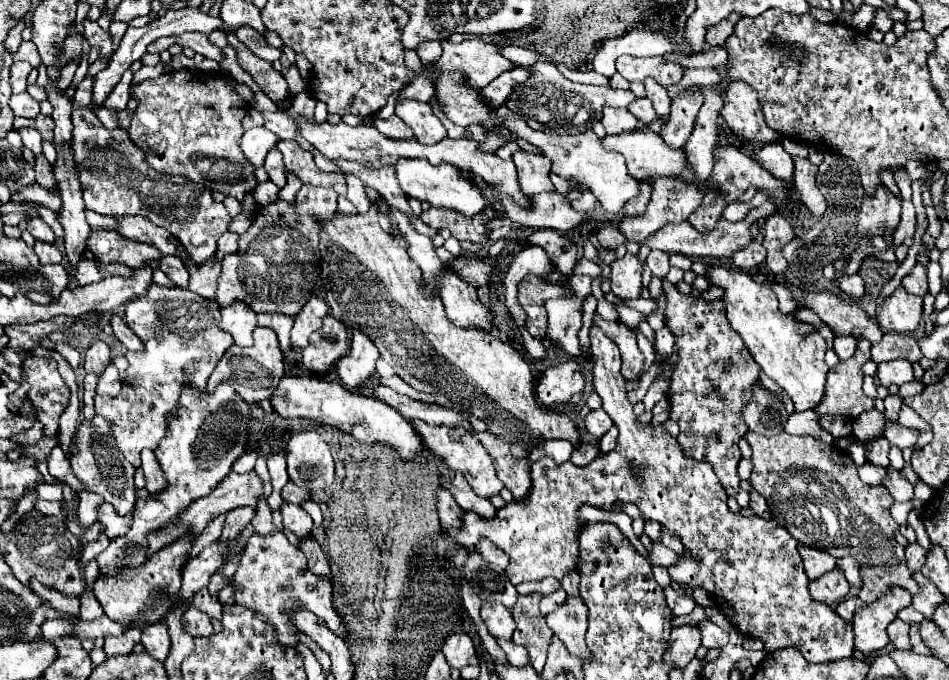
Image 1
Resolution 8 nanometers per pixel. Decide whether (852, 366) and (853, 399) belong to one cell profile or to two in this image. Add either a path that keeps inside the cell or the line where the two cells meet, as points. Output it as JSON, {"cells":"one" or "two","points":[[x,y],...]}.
{"cells":"one","points":[[853,383]]}

